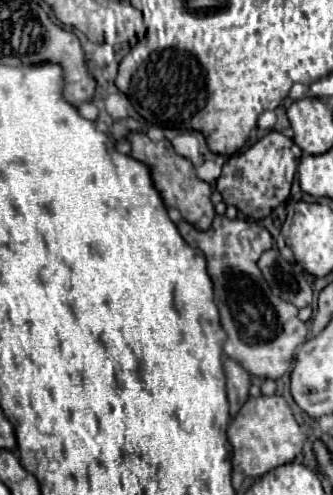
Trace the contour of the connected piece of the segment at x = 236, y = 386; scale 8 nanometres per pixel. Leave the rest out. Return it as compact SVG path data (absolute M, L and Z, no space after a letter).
M225 358L223 368L225 368L225 376L227 376L227 398L231 404L231 416L235 416L237 410L249 398L251 382L249 382L247 370L243 370L243 366L239 366L239 362L235 362L233 358Z

